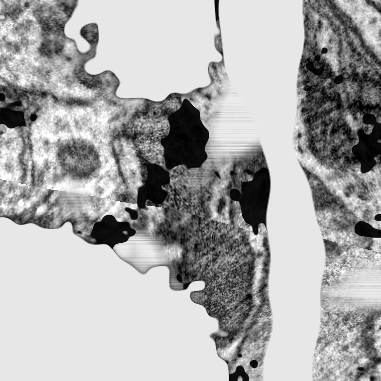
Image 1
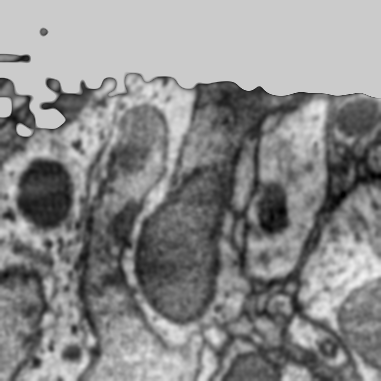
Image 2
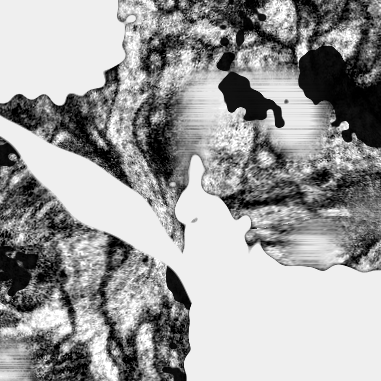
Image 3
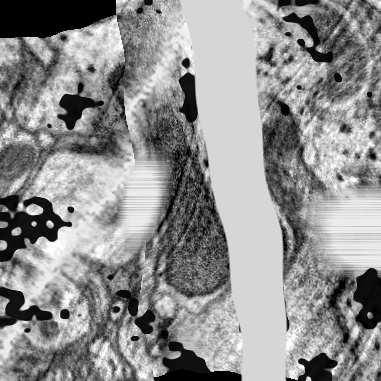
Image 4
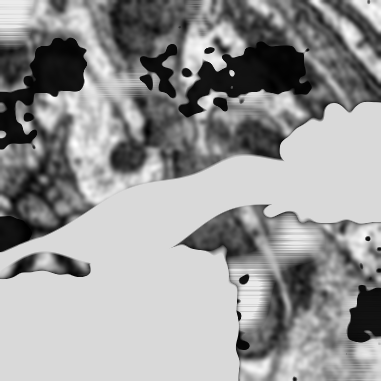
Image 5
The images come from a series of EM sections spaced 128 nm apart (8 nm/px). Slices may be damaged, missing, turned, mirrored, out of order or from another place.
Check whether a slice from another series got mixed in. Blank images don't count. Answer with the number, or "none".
3

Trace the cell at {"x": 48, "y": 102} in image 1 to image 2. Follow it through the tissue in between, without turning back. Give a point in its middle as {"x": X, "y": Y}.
{"x": 289, "y": 172}

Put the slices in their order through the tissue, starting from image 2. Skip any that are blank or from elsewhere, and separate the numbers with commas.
2, 4, 5, 1

